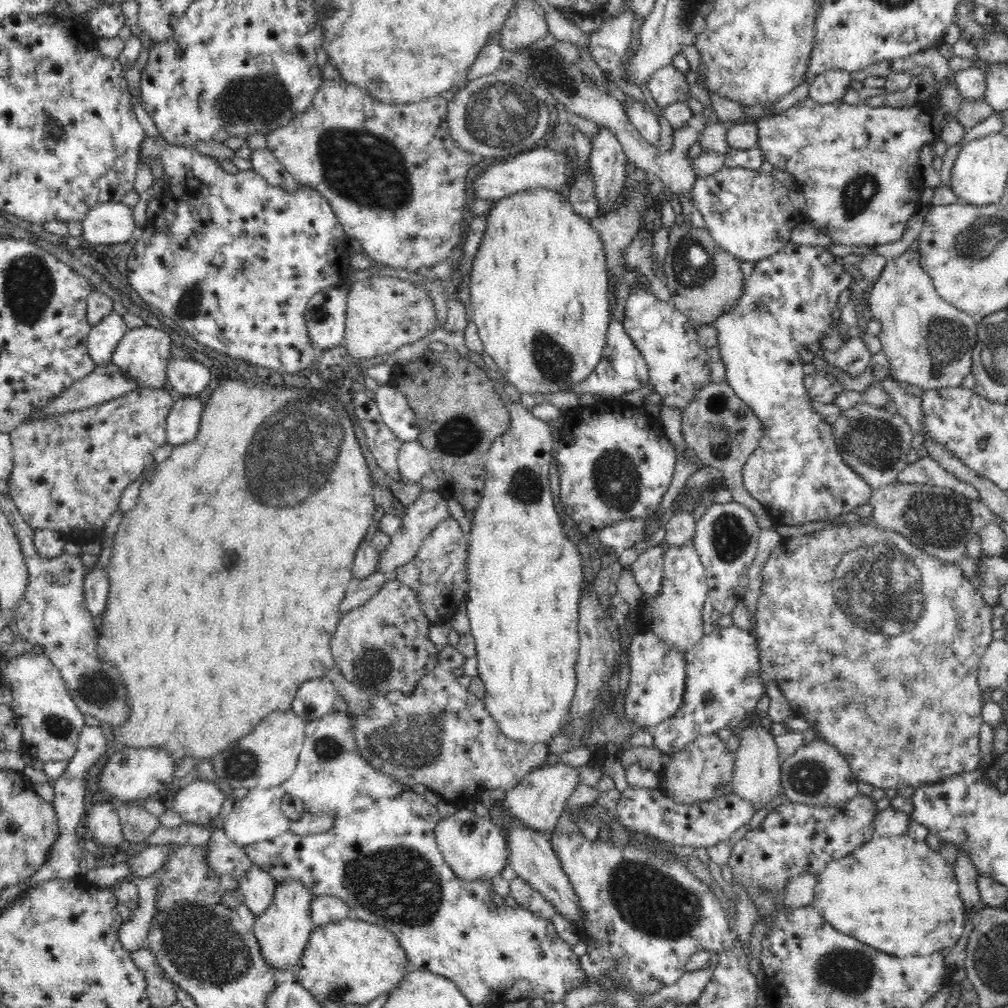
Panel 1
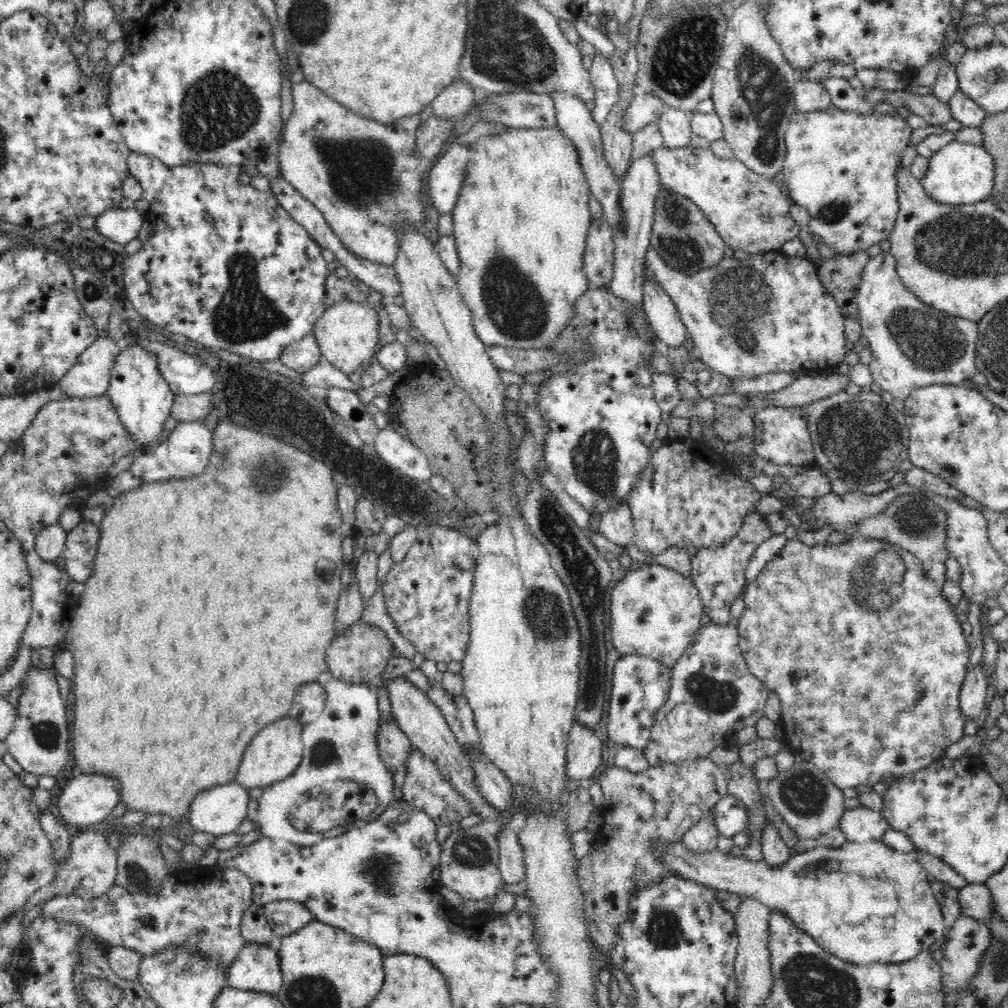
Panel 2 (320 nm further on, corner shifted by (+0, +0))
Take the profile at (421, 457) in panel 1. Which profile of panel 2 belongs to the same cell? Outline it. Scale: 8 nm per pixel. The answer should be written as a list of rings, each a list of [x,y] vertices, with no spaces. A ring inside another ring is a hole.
[[[386,428],[376,434],[374,444],[379,458],[390,468],[431,487],[429,460],[411,439],[404,439],[394,428]]]

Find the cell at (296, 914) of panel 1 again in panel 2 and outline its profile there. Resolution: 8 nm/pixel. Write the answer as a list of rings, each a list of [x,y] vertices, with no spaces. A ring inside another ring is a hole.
[[[277,935],[268,946],[248,942],[230,966],[227,986],[277,995],[283,983],[279,959],[280,946],[281,939]]]

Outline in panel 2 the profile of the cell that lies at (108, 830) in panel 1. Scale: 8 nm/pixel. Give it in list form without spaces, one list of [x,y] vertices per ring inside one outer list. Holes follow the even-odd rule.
[[[84,829],[79,833],[74,833],[65,863],[52,879],[52,882],[37,890],[28,898],[28,902],[26,902],[23,908],[15,912],[13,916],[23,916],[34,906],[39,905],[42,900],[51,899],[52,897],[75,894],[76,896],[80,896],[80,898],[90,900],[90,898],[104,896],[116,882],[117,858],[117,852],[108,845],[107,835],[99,829]]]

